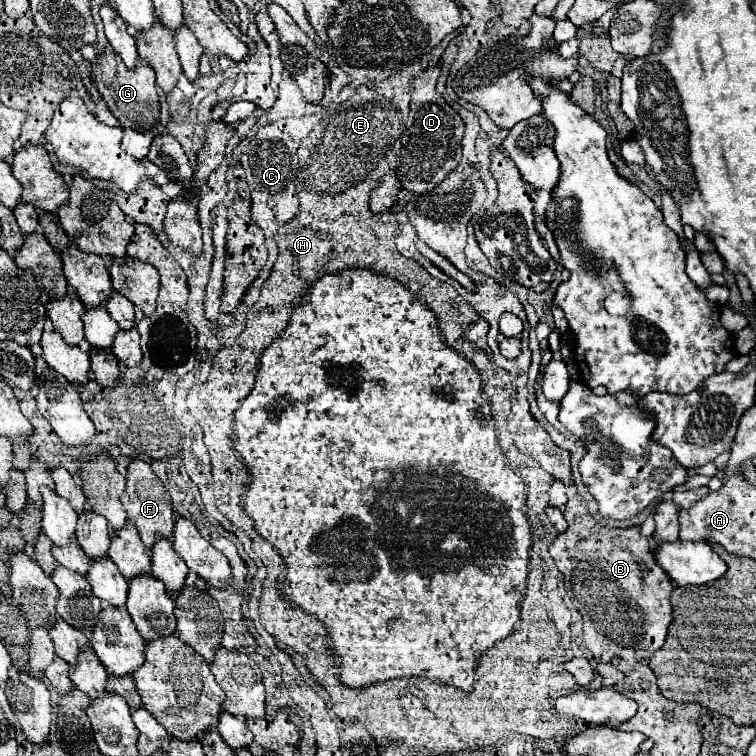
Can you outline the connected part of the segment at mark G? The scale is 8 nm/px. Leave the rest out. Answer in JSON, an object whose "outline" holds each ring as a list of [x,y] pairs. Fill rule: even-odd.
{"outline":[[[108,48],[104,56],[98,56],[98,60],[92,64],[92,80],[100,90],[100,96],[108,104],[110,112],[120,120],[120,124],[132,130],[150,132],[160,124],[160,96],[156,88],[154,70],[138,60],[138,66],[134,70],[128,70],[124,62],[120,62],[120,56]]]}

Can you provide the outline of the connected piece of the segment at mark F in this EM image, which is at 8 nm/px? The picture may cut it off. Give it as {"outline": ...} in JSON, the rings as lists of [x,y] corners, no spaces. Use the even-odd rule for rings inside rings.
{"outline":[[[132,460],[132,464],[128,466],[128,474],[126,474],[126,490],[122,494],[122,504],[124,504],[124,510],[128,514],[128,524],[132,524],[146,550],[152,548],[154,540],[156,540],[156,534],[164,536],[166,540],[172,540],[172,530],[174,530],[174,504],[170,500],[170,494],[166,490],[166,486],[160,482],[160,478],[154,474],[152,466],[144,460]]]}

